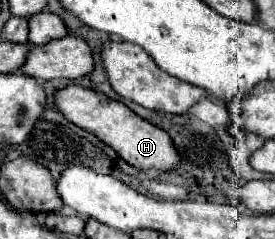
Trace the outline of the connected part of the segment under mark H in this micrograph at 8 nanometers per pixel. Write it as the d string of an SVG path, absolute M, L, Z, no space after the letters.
M65 86L55 90L55 108L75 126L93 132L101 142L111 146L127 164L131 164L137 170L161 170L169 172L175 170L181 164L181 156L177 148L173 146L169 134L143 118L139 118L133 110L129 110L123 102L115 102L99 92L93 92L83 86Z

